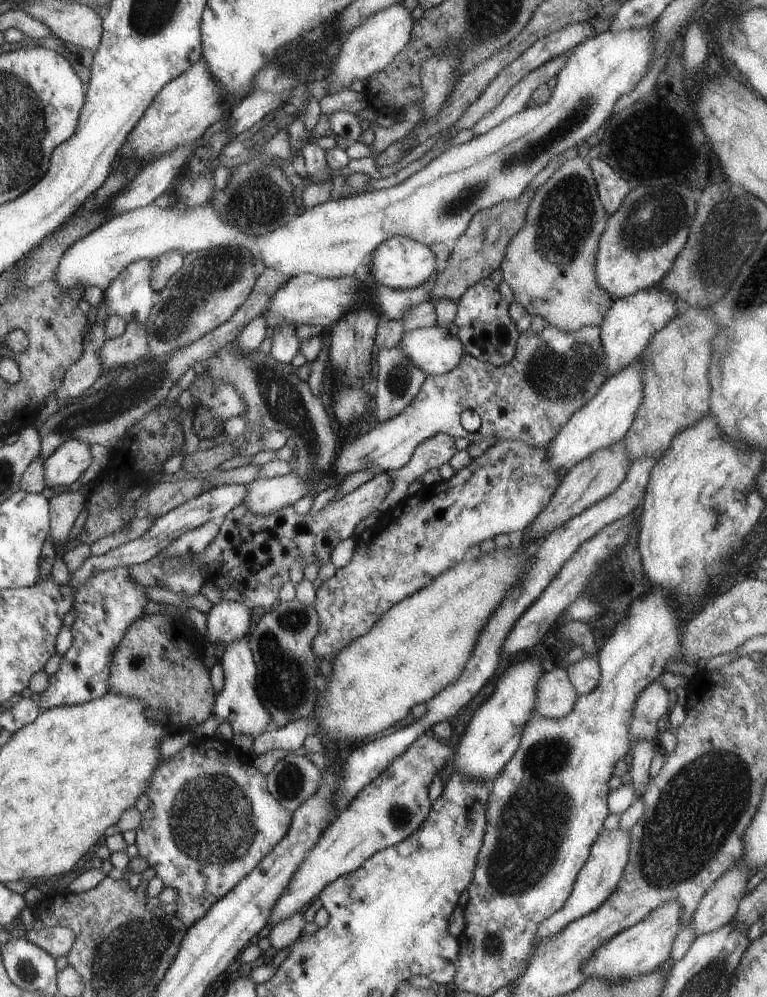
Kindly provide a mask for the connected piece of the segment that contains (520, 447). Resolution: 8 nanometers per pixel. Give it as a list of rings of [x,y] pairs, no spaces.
[[[508,439],[490,445],[481,456],[457,470],[450,479],[424,485],[413,495],[407,495],[394,508],[382,514],[382,521],[372,525],[366,536],[360,538],[350,562],[317,589],[315,609],[319,616],[319,631],[311,647],[318,660],[326,659],[332,664],[343,648],[355,638],[368,634],[389,608],[428,586],[447,568],[467,558],[471,546],[479,545],[488,538],[493,539],[496,534],[526,530],[554,496],[561,476],[549,463],[546,447],[528,446],[525,442]]]

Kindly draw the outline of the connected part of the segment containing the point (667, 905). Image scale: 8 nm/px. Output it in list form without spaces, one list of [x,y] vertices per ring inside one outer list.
[[[666,901],[651,910],[640,922],[616,933],[597,948],[583,964],[585,978],[598,977],[609,981],[623,981],[652,972],[670,958],[672,943],[681,928],[681,906],[678,901]]]

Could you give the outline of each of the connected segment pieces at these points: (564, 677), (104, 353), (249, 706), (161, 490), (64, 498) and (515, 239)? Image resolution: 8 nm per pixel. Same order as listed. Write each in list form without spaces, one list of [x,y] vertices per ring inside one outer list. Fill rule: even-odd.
[[[548,666],[537,684],[535,712],[547,719],[560,720],[572,712],[578,697],[567,669]]]
[[[127,323],[120,336],[107,339],[99,350],[102,374],[117,366],[127,368],[136,365],[146,358],[149,354],[148,341],[145,323]]]
[[[244,637],[227,644],[223,652],[220,663],[225,681],[221,693],[215,695],[212,714],[226,718],[226,722],[232,725],[234,733],[250,734],[255,737],[272,728],[273,720],[257,694],[256,666],[247,640],[248,637]]]
[[[198,478],[162,482],[145,494],[149,501],[148,512],[156,520],[169,510],[214,487],[217,486],[212,482]]]
[[[81,489],[56,493],[49,499],[49,532],[54,548],[70,540],[70,530],[86,502]]]
[[[585,153],[565,159],[552,176],[536,189],[527,208],[524,228],[512,237],[501,262],[503,280],[509,284],[515,300],[529,315],[540,315],[546,320],[546,326],[554,325],[566,332],[574,332],[588,325],[600,326],[614,302],[613,296],[597,283],[595,273],[597,248],[609,216],[601,203],[595,174]]]

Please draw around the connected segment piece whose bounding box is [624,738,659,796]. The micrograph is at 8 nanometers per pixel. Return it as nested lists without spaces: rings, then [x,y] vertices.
[[[655,738],[636,741],[629,756],[629,768],[626,780],[630,781],[640,792],[646,790],[650,780],[650,762],[659,749]]]

